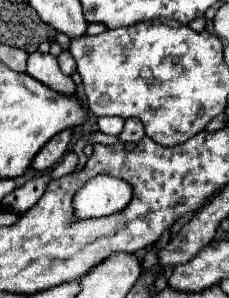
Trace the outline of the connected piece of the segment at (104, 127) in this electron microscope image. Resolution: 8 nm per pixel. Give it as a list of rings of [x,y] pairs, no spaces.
[[[98,118],[98,128],[104,134],[118,136],[118,132],[122,132],[124,128],[124,120],[122,118]]]

